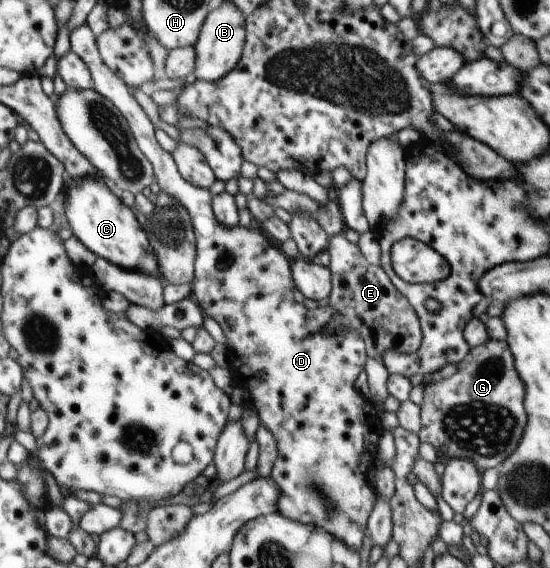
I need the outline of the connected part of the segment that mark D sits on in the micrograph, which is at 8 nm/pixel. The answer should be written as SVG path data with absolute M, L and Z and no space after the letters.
M86 22L74 29L71 34L72 49L79 53L91 65L95 76L95 89L108 96L122 110L132 125L132 131L138 139L142 151L154 164L160 191L170 193L180 199L184 207L192 213L196 233L199 237L199 261L197 262L196 281L193 296L201 303L204 313L212 317L226 335L228 355L227 369L234 381L242 389L248 389L251 407L258 413L259 425L264 425L278 445L278 457L274 461L270 479L280 487L280 515L287 516L300 523L322 527L331 532L336 539L348 543L358 551L367 534L368 515L374 507L376 495L368 485L368 469L374 465L380 430L377 428L374 403L356 389L354 381L366 369L367 347L360 331L338 331L327 335L328 323L336 311L332 307L306 309L296 303L292 289L294 283L290 277L290 263L284 253L272 245L258 226L248 229L242 225L224 227L215 215L214 197L209 189L190 183L180 171L173 153L166 151L158 137L156 127L144 107L134 97L130 85L118 77L106 65L98 45L98 36Z

